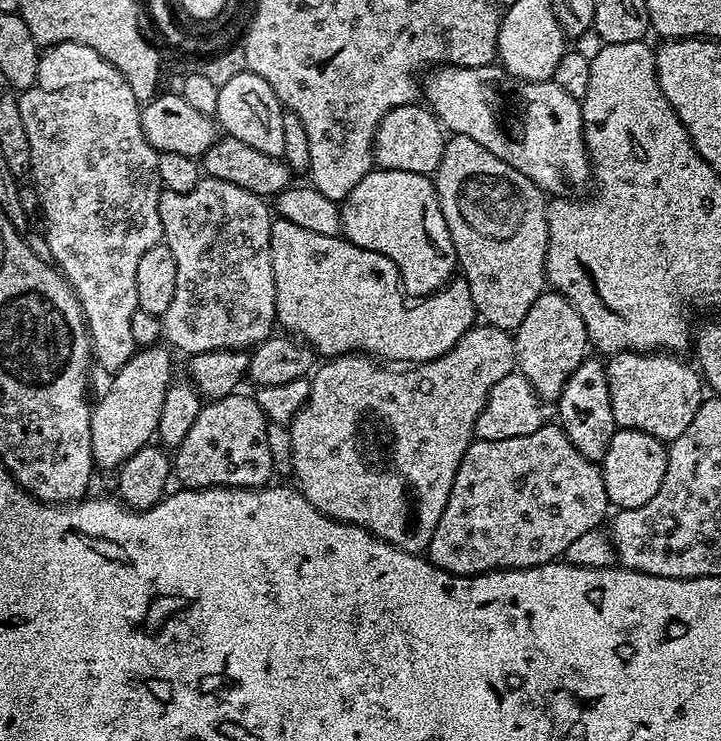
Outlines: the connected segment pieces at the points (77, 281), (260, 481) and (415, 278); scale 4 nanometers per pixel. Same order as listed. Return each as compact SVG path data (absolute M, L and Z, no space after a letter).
M66 42L65 44L51 45L41 55L34 86L23 89L19 93L18 99L22 110L22 123L26 126L26 138L30 138L30 162L32 163L30 180L38 194L43 212L44 236L48 239L49 253L47 252L47 255L54 261L55 267L64 273L65 280L76 292L76 297L88 323L88 337L92 340L95 365L98 368L100 366L108 372L107 374L115 374L130 360L138 348L130 327L130 318L134 318L134 314L138 310L138 286L136 285L138 261L141 260L142 254L146 254L146 250L150 250L150 246L161 243L164 239L162 218L160 217L160 193L162 191L158 174L160 153L150 146L150 142L146 142L146 134L142 134L142 118L140 117L142 104L141 101L134 98L134 90L130 88L130 82L126 82L126 78L120 71L110 62L106 62L106 58L102 58L102 54L98 54L98 50L90 50L90 46L85 44Z
M240 395L208 400L201 407L190 430L186 431L181 444L174 448L174 476L176 480L181 480L184 488L262 488L273 479L272 458L267 441L269 419L251 395Z
M377 167L358 186L348 188L344 198L339 205L343 239L362 250L374 250L390 258L398 266L409 296L431 296L457 275L454 242L446 218L442 218L435 183L429 177L410 170Z

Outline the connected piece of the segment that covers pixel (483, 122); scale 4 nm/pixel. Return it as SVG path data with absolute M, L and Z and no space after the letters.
M495 63L473 68L436 66L423 77L422 96L449 133L474 138L474 142L478 142L478 146L486 146L494 158L502 158L506 166L514 166L518 174L526 174L526 178L530 178L530 182L538 185L540 191L549 197L580 194L588 180L590 184L592 166L588 148L584 145L580 101L570 98L562 86L553 84L551 80L518 80Z

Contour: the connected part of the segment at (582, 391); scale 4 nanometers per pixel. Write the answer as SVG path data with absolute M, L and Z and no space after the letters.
M585 358L570 374L558 401L558 423L582 458L602 462L606 458L606 450L610 450L610 438L614 438L618 429L614 412L610 410L610 386L605 361L592 359Z

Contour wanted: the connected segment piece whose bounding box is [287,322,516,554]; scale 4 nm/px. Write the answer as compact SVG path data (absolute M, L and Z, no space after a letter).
M480 322L473 326L446 354L428 360L425 364L401 367L404 368L401 372L395 372L392 368L395 367L389 366L371 355L346 352L343 356L325 359L315 369L310 380L312 389L308 395L308 401L304 403L302 410L298 410L298 414L292 419L291 424L287 425L290 432L290 443L293 447L291 475L300 479L298 490L322 515L365 528L370 534L394 545L395 548L401 548L403 552L424 554L427 553L430 546L430 538L434 538L434 530L438 530L438 518L442 518L442 510L446 510L446 502L450 502L454 474L458 474L458 466L462 462L466 450L472 445L478 414L482 414L492 387L498 382L502 382L502 378L506 378L506 374L510 374L516 368L516 341L511 331Z

